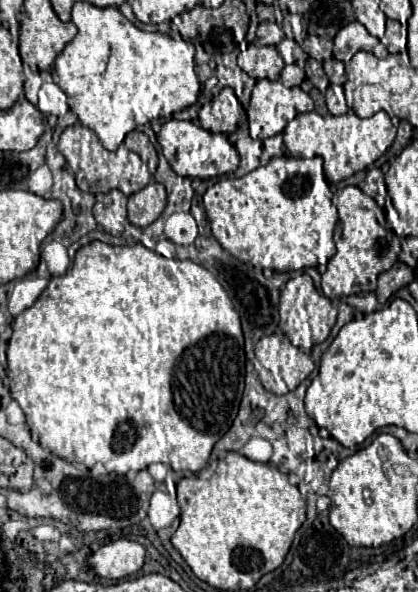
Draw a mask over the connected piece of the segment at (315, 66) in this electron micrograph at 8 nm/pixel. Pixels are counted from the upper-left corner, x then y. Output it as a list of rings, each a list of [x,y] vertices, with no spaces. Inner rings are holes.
[[[309,58],[305,65],[305,75],[307,80],[320,92],[326,92],[329,86],[329,80],[323,70],[322,65],[313,58]]]

